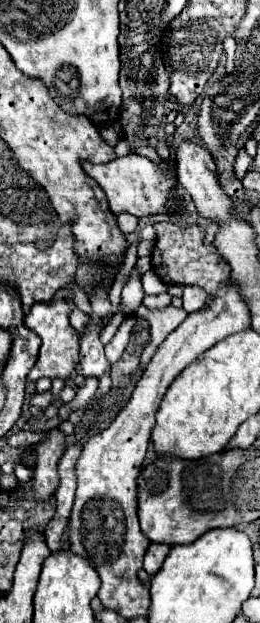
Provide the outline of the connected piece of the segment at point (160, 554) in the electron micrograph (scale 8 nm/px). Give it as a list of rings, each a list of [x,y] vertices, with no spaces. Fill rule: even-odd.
[[[151,544],[147,554],[145,554],[145,562],[143,562],[143,568],[147,570],[149,576],[155,576],[163,564],[163,560],[167,558],[171,546],[159,546],[159,544]]]

